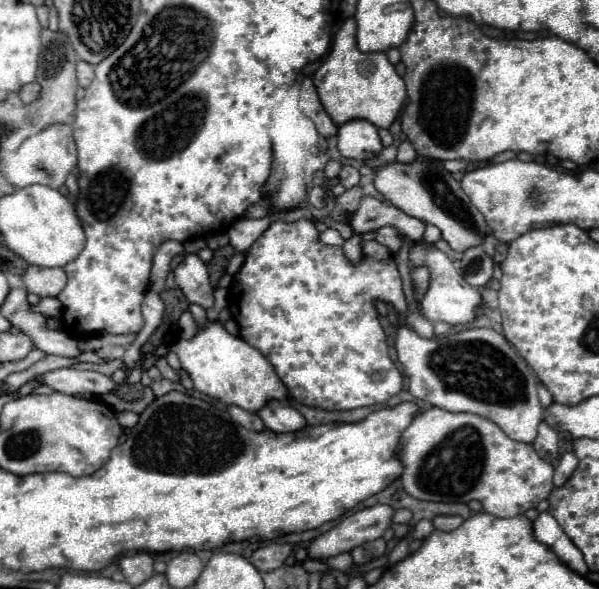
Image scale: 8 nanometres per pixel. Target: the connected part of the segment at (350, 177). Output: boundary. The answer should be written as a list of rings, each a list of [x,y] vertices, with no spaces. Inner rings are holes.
[[[343,166],[341,172],[339,172],[339,182],[341,182],[345,188],[357,186],[357,184],[359,184],[359,170],[353,168],[353,166]]]

